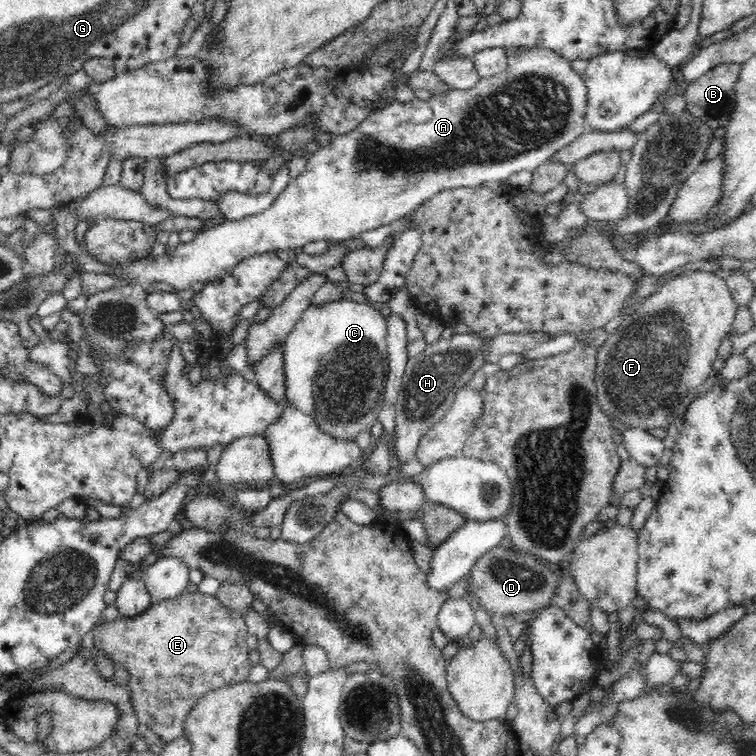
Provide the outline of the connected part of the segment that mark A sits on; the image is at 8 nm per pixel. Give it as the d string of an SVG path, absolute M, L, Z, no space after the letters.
M543 47L520 49L515 55L508 56L508 66L506 66L504 72L488 78L481 78L480 82L474 88L468 90L451 88L446 92L442 92L442 94L432 95L427 100L420 100L414 97L413 100L402 102L395 98L381 109L375 109L366 120L360 122L360 126L356 130L350 130L346 134L338 134L338 136L332 137L328 145L322 146L316 152L308 154L304 171L289 181L284 190L278 194L276 200L264 212L242 218L242 220L225 221L224 224L211 227L209 230L198 233L192 242L188 242L187 244L181 244L180 242L172 253L168 251L157 260L154 260L149 255L142 259L115 263L108 266L115 267L120 265L125 272L116 276L128 279L128 281L131 281L130 285L137 284L140 286L138 284L139 281L148 281L153 284L154 282L167 282L174 289L184 291L185 289L190 289L191 285L195 284L195 282L206 283L222 278L222 276L232 271L240 262L258 254L267 254L268 252L275 252L277 250L288 252L289 249L296 249L299 246L304 247L316 241L356 241L363 232L374 230L383 225L389 225L396 220L400 220L403 216L410 215L420 205L434 198L434 196L443 190L450 190L452 188L476 188L480 184L486 184L486 182L506 182L507 177L512 176L514 172L522 172L522 170L533 172L537 166L544 164L544 161L550 160L552 154L560 152L564 146L568 146L576 138L580 138L584 134L584 131L590 129L586 124L586 110L588 110L588 89L586 89L586 83L582 79L582 75L574 71L569 60L562 58L557 52L544 49Z

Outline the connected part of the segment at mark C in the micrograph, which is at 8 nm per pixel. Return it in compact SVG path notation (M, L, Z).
M339 299L310 306L281 345L284 349L285 393L289 406L314 416L318 427L336 439L347 441L368 428L377 429L389 370L386 334L386 318L370 304Z

